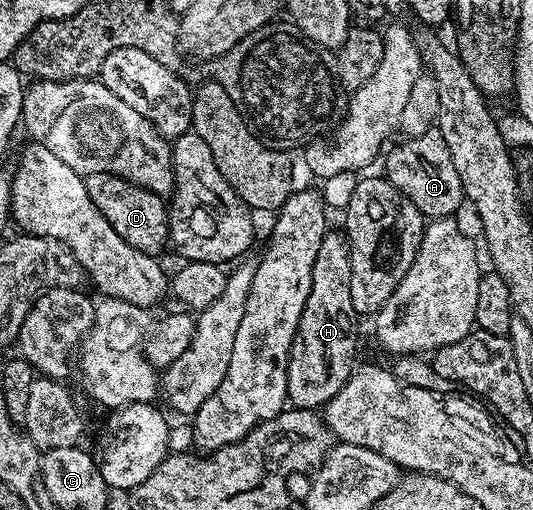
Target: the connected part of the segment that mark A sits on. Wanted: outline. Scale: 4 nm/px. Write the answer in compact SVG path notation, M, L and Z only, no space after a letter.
M439 127L426 130L426 134L401 139L401 144L388 156L382 169L383 175L425 218L452 218L460 203L465 203L464 187L454 170L454 158L450 158L450 146L442 138Z

